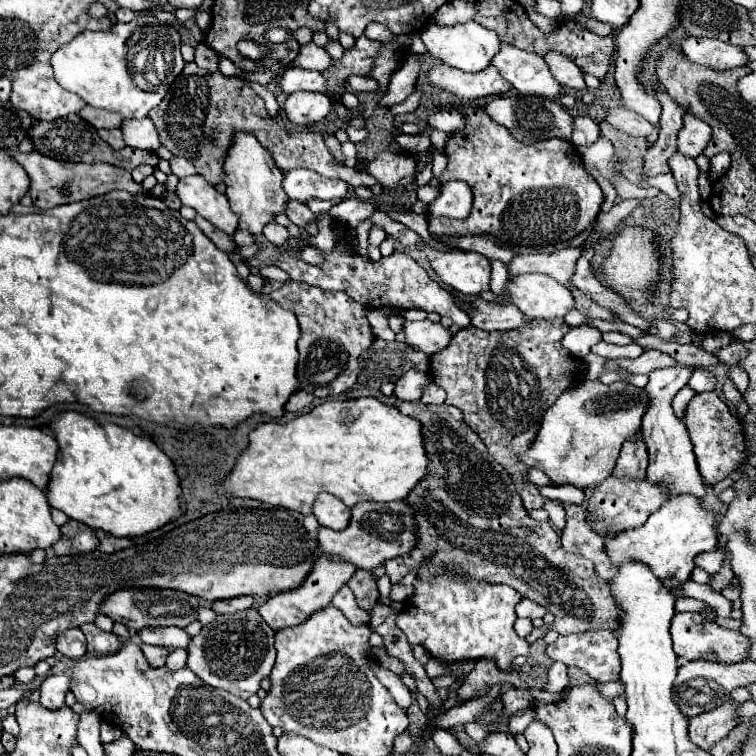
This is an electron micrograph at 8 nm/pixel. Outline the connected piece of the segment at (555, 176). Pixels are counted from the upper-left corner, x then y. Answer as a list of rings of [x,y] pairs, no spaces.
[[[456,104],[454,106],[466,118],[462,130],[450,134],[446,144],[446,158],[448,164],[438,178],[440,184],[451,180],[462,180],[470,184],[474,204],[472,212],[466,220],[451,218],[434,218],[427,215],[428,228],[434,236],[466,236],[466,234],[492,234],[504,246],[546,246],[546,244],[564,244],[590,224],[596,222],[600,214],[600,206],[604,202],[602,188],[598,182],[584,170],[582,158],[578,150],[566,140],[544,140],[538,144],[522,144],[514,140],[506,128],[496,124],[482,108],[474,108],[470,104]]]

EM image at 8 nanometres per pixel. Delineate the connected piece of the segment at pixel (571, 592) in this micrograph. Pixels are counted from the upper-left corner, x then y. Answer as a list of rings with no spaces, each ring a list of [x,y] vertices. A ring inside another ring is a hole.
[[[420,400],[402,402],[398,410],[422,422],[430,472],[406,498],[416,512],[418,546],[384,564],[390,580],[400,582],[410,570],[428,580],[444,568],[458,568],[458,572],[468,572],[472,582],[508,584],[524,598],[542,604],[554,614],[550,626],[544,624],[540,632],[526,636],[528,644],[542,638],[548,630],[556,630],[560,636],[600,628],[616,632],[620,608],[606,580],[596,576],[594,564],[588,558],[566,554],[560,548],[560,538],[550,528],[550,522],[528,518],[508,472],[468,428],[462,412],[454,406],[422,404]],[[426,556],[432,556],[432,560],[424,562]]]

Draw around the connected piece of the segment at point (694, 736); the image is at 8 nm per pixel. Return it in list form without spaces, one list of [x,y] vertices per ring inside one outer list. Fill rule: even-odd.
[[[730,700],[722,708],[714,708],[712,712],[698,714],[688,720],[688,736],[690,742],[700,750],[710,750],[716,742],[728,736],[728,732],[738,724],[736,702]]]

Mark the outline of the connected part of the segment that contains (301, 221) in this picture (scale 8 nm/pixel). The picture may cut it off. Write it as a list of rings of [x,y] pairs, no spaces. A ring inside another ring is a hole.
[[[288,200],[288,202],[286,202],[286,216],[288,216],[290,222],[294,222],[298,228],[306,228],[308,222],[314,220],[314,212],[310,212],[306,204],[296,202],[296,200]]]

